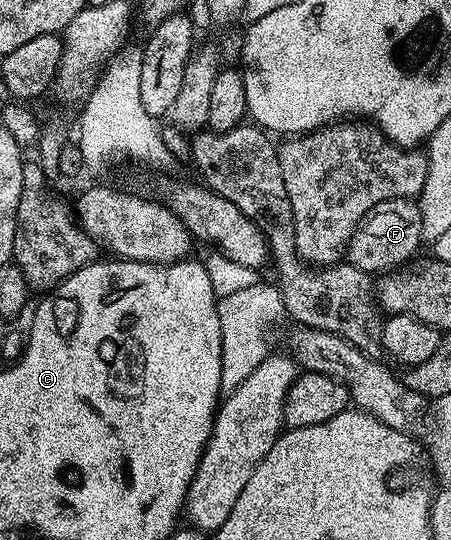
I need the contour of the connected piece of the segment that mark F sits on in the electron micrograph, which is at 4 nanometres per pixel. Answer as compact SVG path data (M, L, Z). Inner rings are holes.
M415 199L387 200L372 209L356 227L354 234L348 239L346 260L366 274L387 274L407 265L411 261L408 259L419 250L423 240L419 203Z

